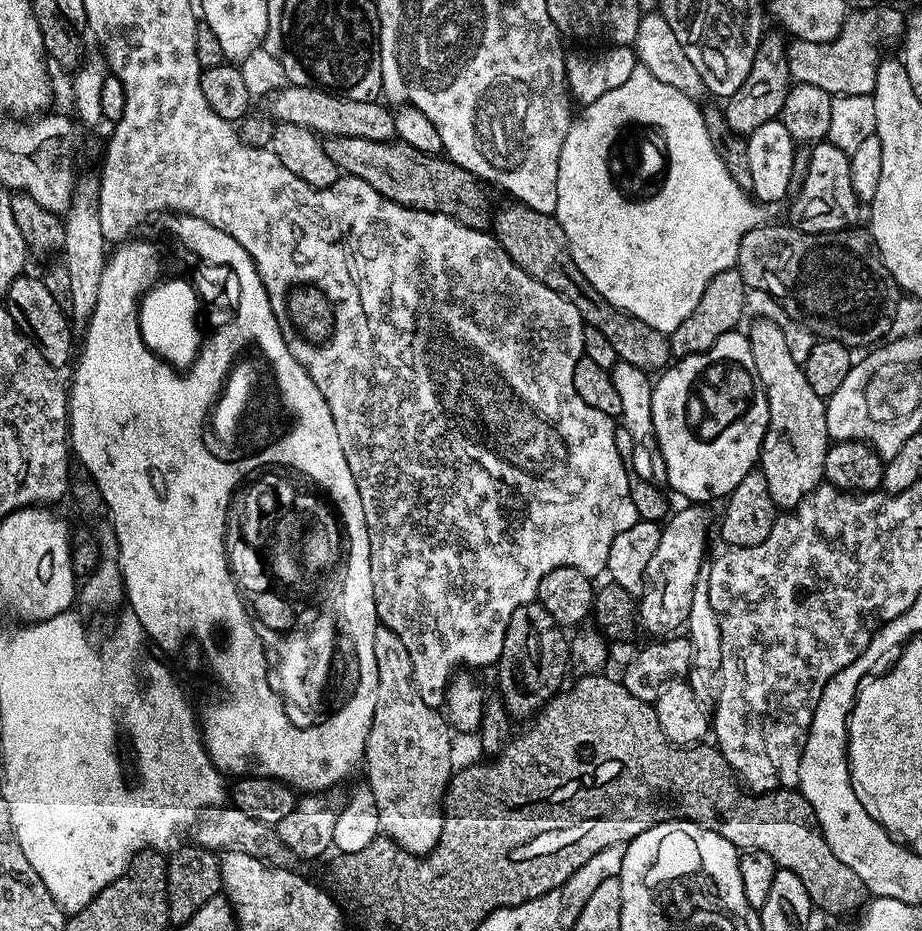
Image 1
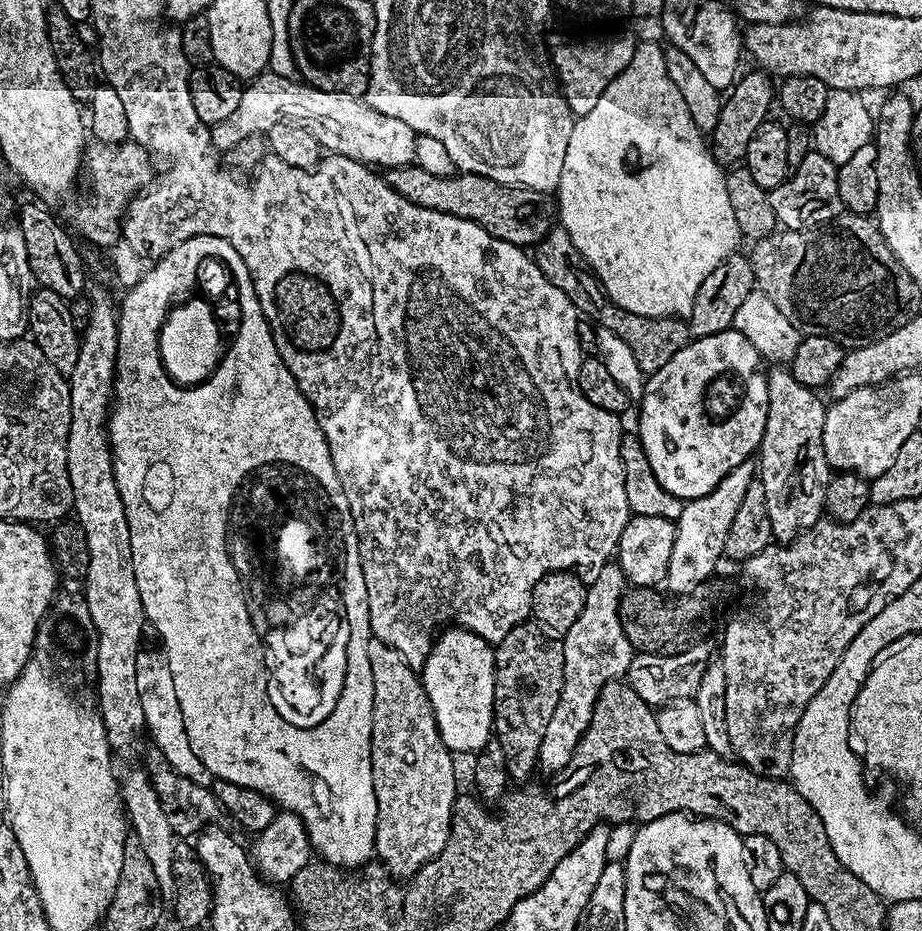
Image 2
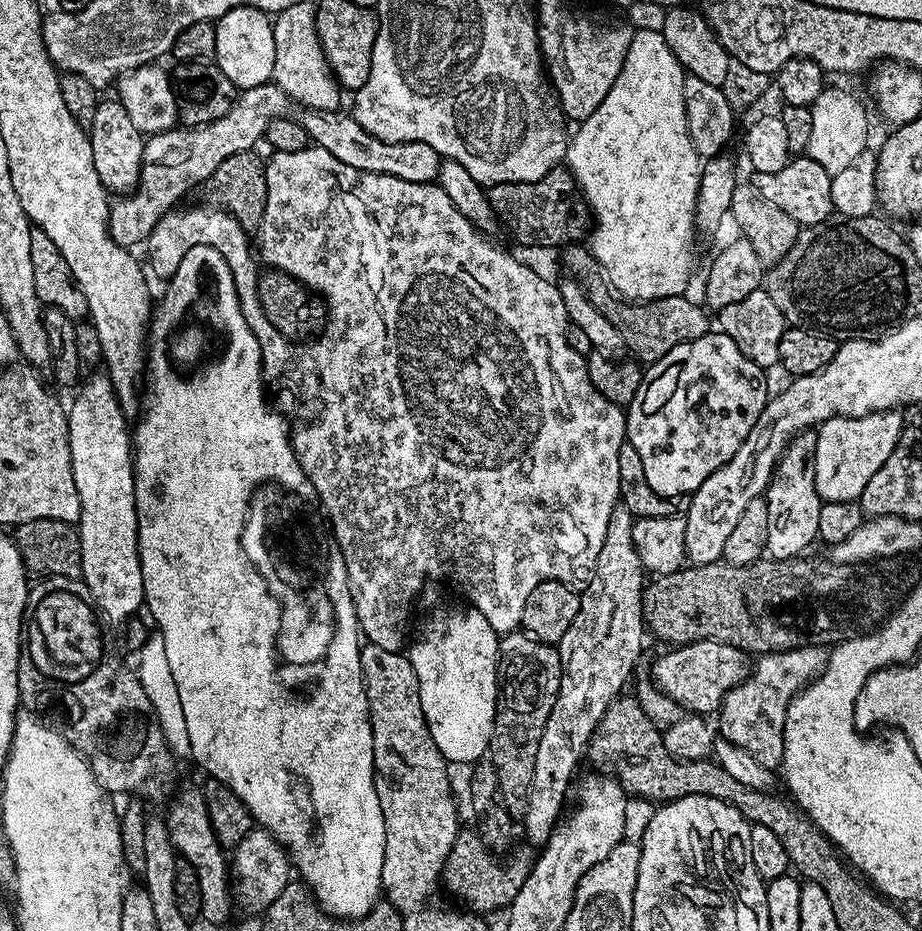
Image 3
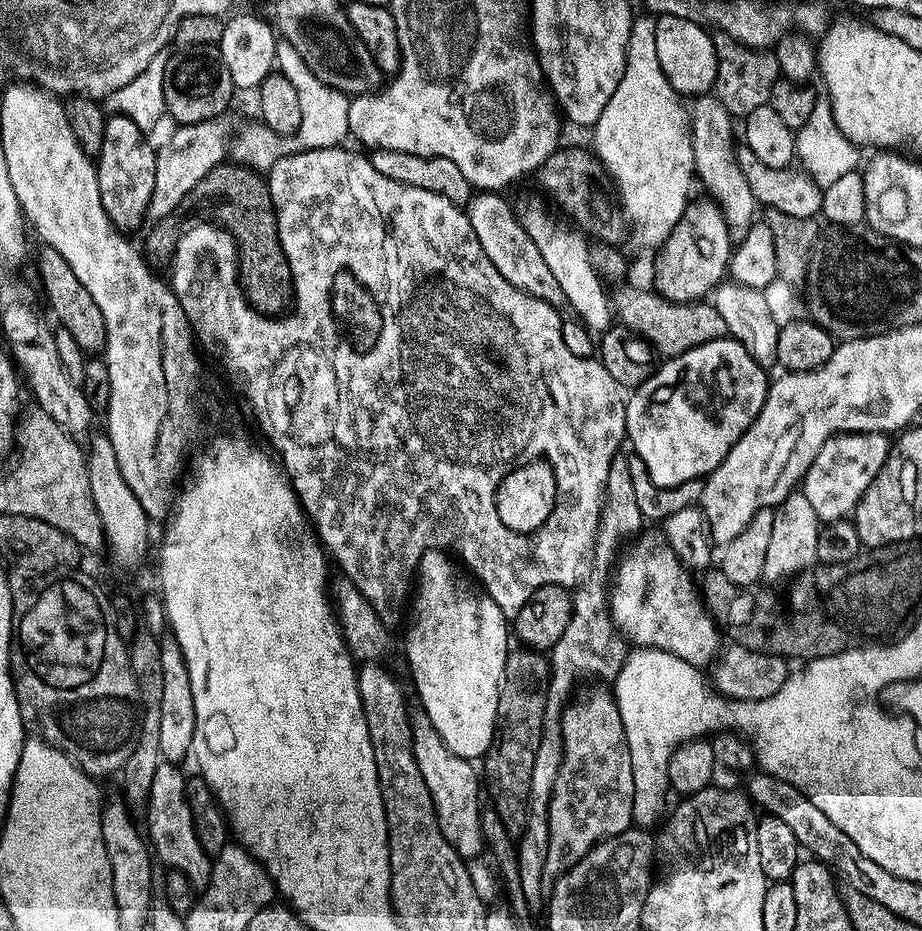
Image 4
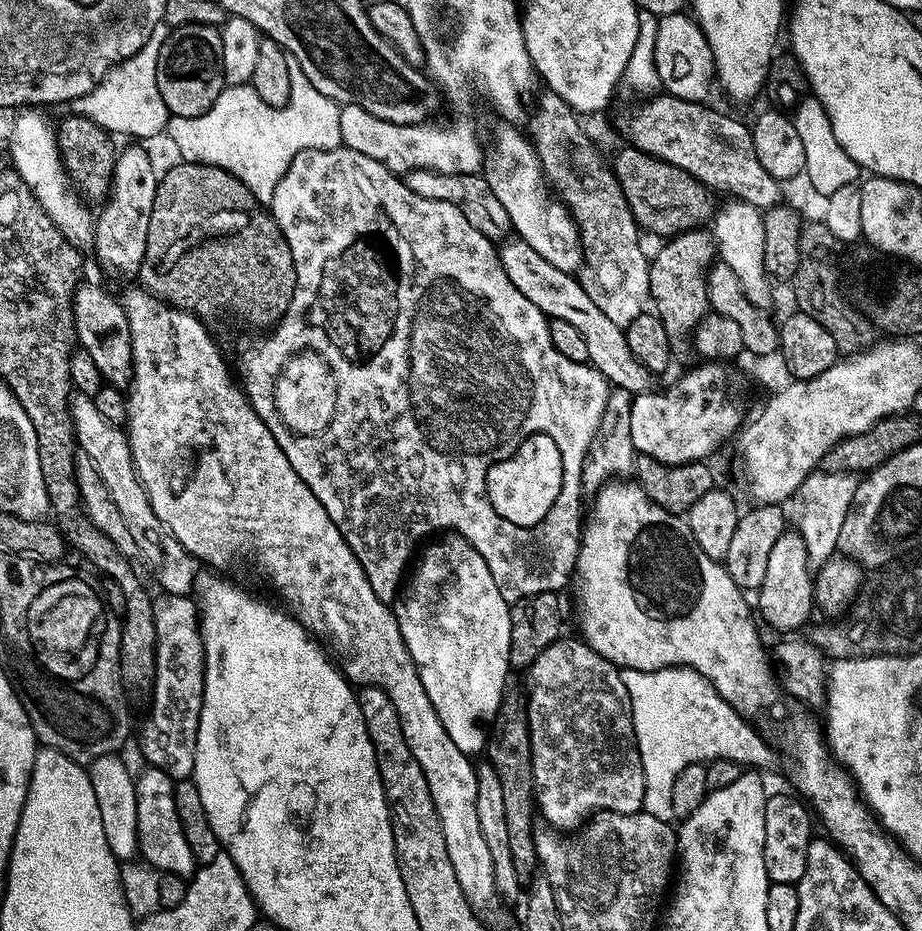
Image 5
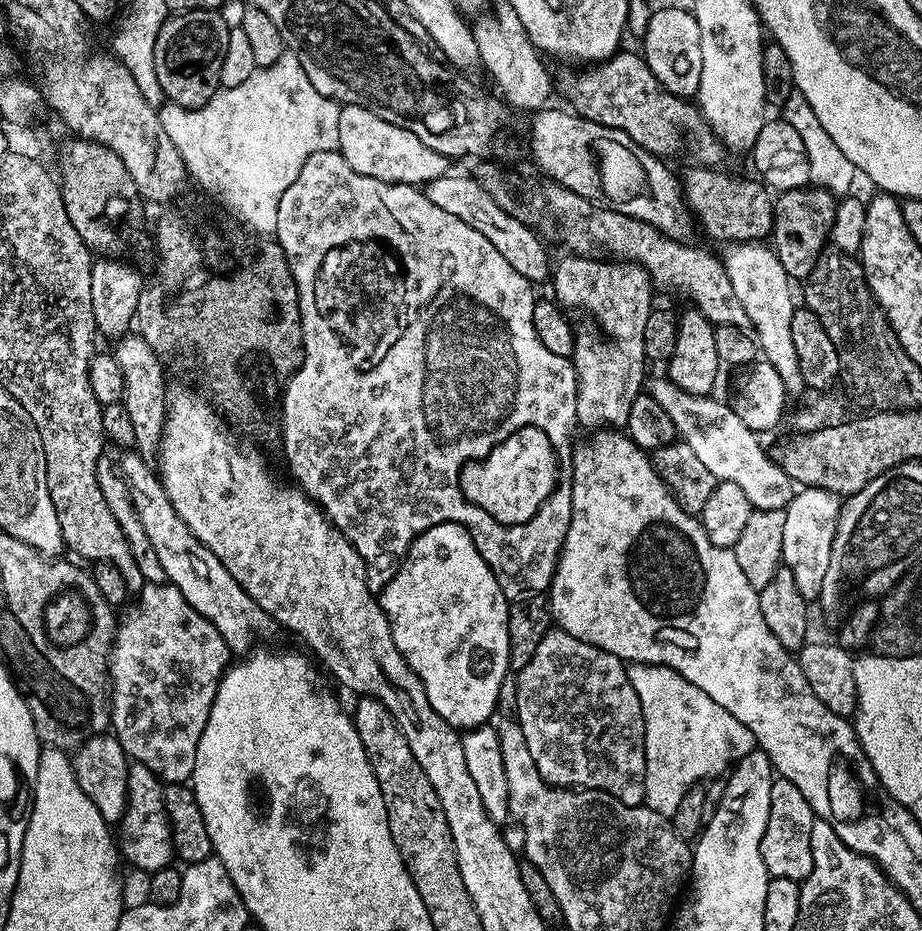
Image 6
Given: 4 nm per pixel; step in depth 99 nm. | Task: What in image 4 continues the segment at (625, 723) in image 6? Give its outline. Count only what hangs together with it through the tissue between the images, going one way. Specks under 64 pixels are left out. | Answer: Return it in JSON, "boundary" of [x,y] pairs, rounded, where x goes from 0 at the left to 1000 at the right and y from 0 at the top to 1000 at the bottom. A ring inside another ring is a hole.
{"boundary":[[[646,739],[630,752],[624,752],[607,769],[607,800],[612,802],[612,809],[594,863],[597,917],[592,917],[590,936],[594,943],[607,941],[623,931],[651,903],[687,888],[688,831],[667,747]]]}

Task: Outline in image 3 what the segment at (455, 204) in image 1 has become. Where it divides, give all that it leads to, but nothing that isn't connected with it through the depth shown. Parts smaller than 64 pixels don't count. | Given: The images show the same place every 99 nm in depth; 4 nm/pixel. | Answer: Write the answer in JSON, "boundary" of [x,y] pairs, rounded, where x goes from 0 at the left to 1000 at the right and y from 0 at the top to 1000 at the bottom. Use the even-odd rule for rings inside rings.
{"boundary":[[[615,179],[598,180],[591,189],[579,195],[549,195],[535,198],[528,203],[529,220],[536,226],[539,237],[557,257],[573,266],[603,266],[617,261],[616,255],[616,206],[625,206],[627,199]]]}

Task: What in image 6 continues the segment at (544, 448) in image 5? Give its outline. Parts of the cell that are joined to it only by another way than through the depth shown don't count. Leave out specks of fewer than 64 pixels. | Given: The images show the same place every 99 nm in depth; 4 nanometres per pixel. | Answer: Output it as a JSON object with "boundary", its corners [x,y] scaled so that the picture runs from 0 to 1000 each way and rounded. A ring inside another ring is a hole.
{"boundary":[[[570,460],[566,464],[566,468],[557,468],[549,475],[549,479],[540,481],[538,488],[536,488],[536,503],[534,503],[534,509],[531,509],[531,522],[525,522],[525,509],[523,507],[523,501],[510,501],[508,505],[501,501],[497,507],[495,507],[495,526],[499,531],[499,537],[505,541],[505,544],[512,544],[516,546],[518,550],[525,550],[536,563],[547,563],[551,561],[551,565],[564,565],[564,567],[570,567],[573,563],[579,561],[579,556],[588,550],[590,541],[605,531],[605,524],[607,524],[607,485],[603,481],[603,475],[599,473],[599,468],[586,460]]]}

